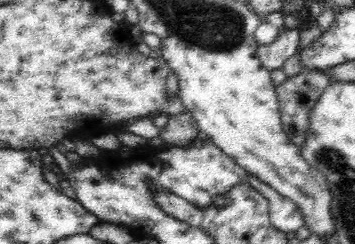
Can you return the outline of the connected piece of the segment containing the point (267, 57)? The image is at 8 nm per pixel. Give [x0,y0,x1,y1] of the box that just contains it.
[257,29,300,72]

